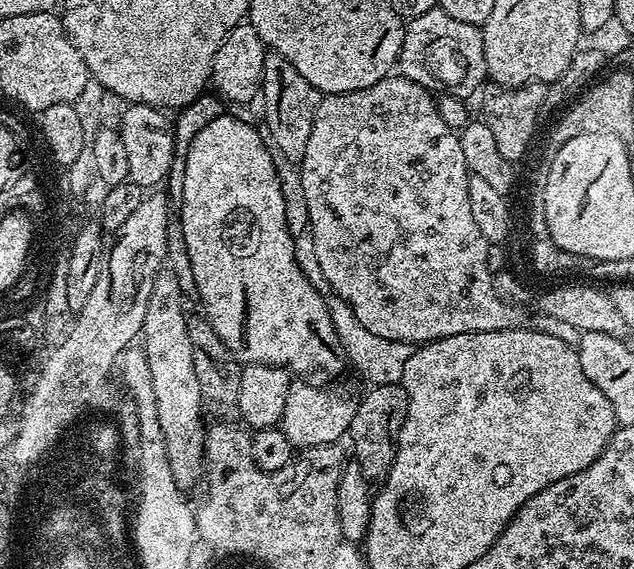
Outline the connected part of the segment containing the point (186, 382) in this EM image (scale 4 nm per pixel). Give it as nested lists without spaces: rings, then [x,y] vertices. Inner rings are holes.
[[[161,271],[154,278],[154,286],[150,286],[150,299],[146,301],[146,318],[142,333],[142,351],[146,362],[150,366],[150,382],[154,382],[154,398],[158,410],[158,426],[166,442],[166,454],[170,462],[170,470],[174,474],[176,484],[181,490],[189,490],[196,483],[201,483],[206,472],[204,462],[204,442],[206,439],[206,405],[202,398],[202,390],[198,384],[198,377],[194,374],[194,350],[188,333],[189,317],[184,316],[184,300],[186,293],[180,289],[178,282],[171,272]]]

